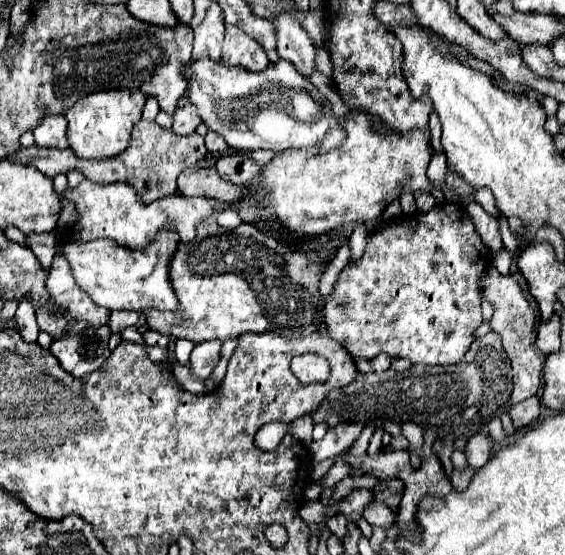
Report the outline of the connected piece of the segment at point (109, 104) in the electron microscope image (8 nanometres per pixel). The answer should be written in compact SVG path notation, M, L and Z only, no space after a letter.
M101 90L79 98L79 102L75 102L75 106L71 106L71 110L65 112L65 118L69 122L67 126L69 148L79 158L103 160L121 154L129 146L135 122L141 120L143 104L145 96L141 92L131 90Z

